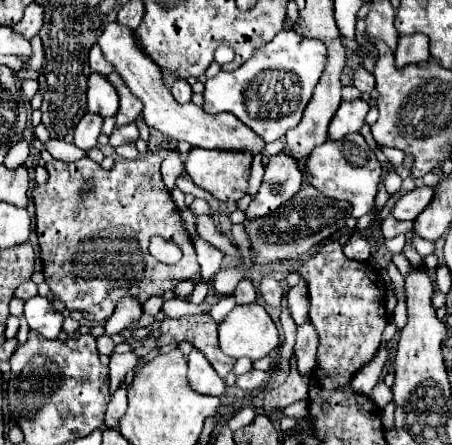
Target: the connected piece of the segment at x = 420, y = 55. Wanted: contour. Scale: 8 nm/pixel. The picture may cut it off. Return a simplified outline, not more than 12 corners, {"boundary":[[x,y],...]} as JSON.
{"boundary":[[423,34],[399,36],[395,64],[427,62],[429,40]]}

